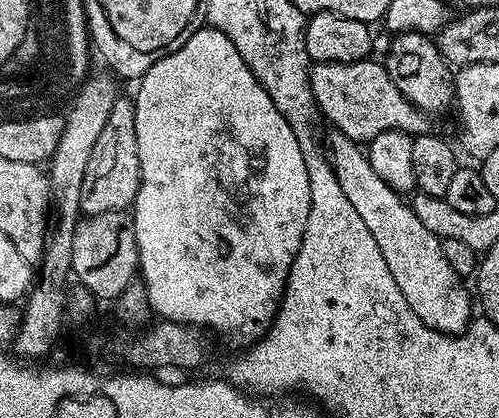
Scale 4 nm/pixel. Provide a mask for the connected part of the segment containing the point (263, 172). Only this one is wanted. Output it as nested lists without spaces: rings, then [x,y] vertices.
[[[204,28],[198,30],[193,36],[189,36],[189,40],[185,40],[185,44],[181,44],[181,48],[177,48],[177,52],[167,54],[161,60],[157,60],[157,64],[153,64],[153,68],[146,70],[142,78],[138,79],[137,86],[139,86],[139,91],[133,94],[133,101],[135,103],[135,119],[137,120],[137,156],[141,160],[141,185],[139,185],[139,191],[133,203],[133,217],[135,219],[137,248],[139,249],[138,273],[141,275],[143,285],[147,288],[147,299],[151,309],[160,319],[168,322],[182,322],[189,326],[198,326],[212,335],[215,333],[217,337],[224,338],[231,346],[239,346],[235,348],[249,347],[254,342],[258,342],[267,333],[268,328],[271,327],[273,311],[282,299],[284,290],[287,289],[287,277],[291,271],[291,265],[295,263],[295,257],[303,246],[303,237],[307,231],[311,197],[309,196],[309,172],[305,168],[305,156],[301,144],[297,140],[293,128],[285,120],[285,116],[281,112],[277,112],[277,104],[273,104],[267,89],[255,80],[253,72],[245,63],[241,62],[241,52],[237,52],[237,48],[233,48],[233,40],[229,40],[229,36],[225,36],[220,30]]]

